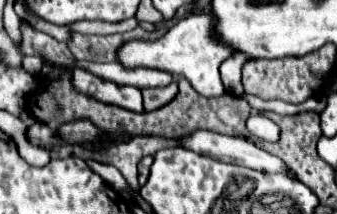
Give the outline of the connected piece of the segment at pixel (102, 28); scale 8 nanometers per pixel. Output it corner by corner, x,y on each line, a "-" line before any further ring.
127,19
121,23
101,23
101,21
79,21
79,25
71,25
73,31
79,33
93,33
93,35
113,35
113,33
125,33
135,29
135,19

